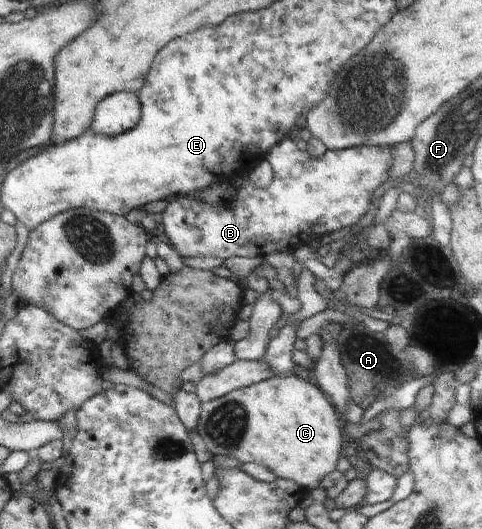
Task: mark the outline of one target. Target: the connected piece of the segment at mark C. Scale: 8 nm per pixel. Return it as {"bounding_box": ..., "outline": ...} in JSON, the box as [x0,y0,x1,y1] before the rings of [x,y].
{"bounding_box":[196,373,344,492],"outline":[[[293,373],[272,376],[267,380],[229,391],[218,399],[201,404],[200,419],[196,432],[204,440],[208,451],[214,456],[228,456],[238,463],[259,463],[271,469],[278,478],[292,480],[306,492],[320,487],[321,479],[335,471],[342,453],[344,438],[336,409],[327,395],[310,381]]]}

